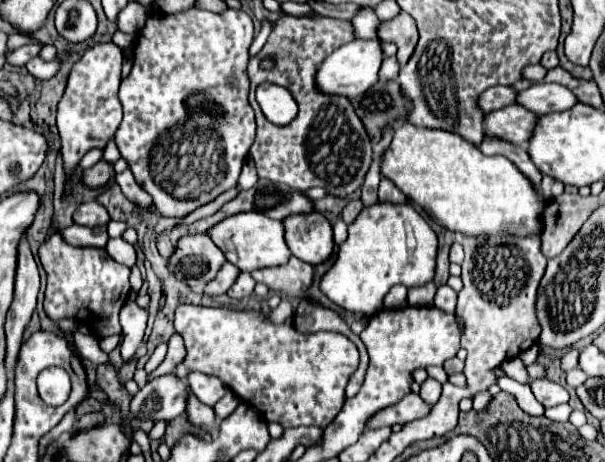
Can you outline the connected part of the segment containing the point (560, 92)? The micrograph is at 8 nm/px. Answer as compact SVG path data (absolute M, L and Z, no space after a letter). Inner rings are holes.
M536 84L518 94L518 104L530 108L536 114L552 114L572 108L578 102L574 92L562 84Z

